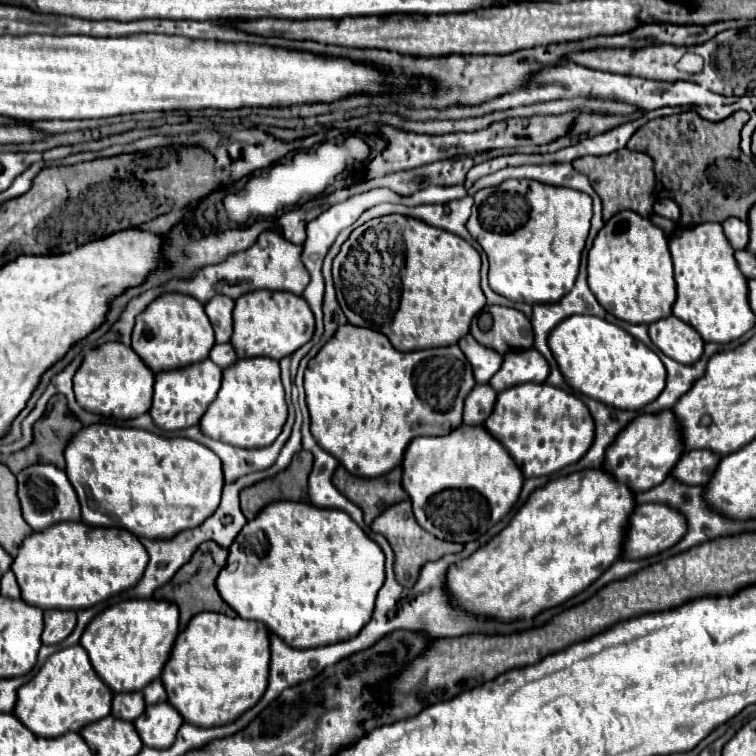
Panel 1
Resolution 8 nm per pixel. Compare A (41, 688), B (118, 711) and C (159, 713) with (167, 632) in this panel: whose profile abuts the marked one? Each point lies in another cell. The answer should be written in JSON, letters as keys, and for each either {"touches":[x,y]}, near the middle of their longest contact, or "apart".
{"A":{"touches":[94,669]},"B":{"touches":[127,691]},"C":"apart"}

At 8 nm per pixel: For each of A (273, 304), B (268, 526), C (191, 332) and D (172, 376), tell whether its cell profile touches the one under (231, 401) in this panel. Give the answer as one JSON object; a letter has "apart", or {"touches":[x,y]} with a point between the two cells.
{"A":{"touches":[259,356]},"B":"apart","C":"apart","D":{"touches":[213,399]}}

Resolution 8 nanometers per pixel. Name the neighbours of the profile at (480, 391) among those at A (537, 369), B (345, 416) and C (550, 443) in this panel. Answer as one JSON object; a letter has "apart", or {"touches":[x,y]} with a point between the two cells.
{"A":{"touches":[492,387]},"B":{"touches":[464,402]},"C":{"touches":[492,410]}}

